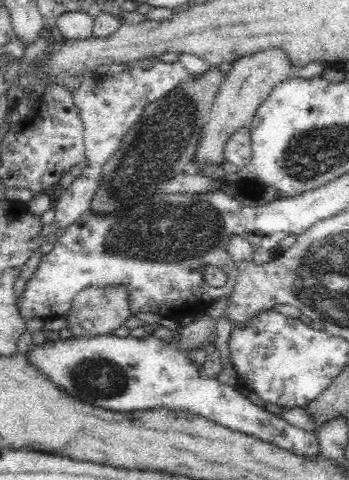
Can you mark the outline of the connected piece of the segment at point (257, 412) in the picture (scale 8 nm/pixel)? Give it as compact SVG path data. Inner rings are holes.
M104 333L95 337L78 338L73 336L69 339L60 338L51 342L46 340L40 346L33 344L27 352L27 359L36 370L40 371L40 374L56 384L60 390L92 406L123 413L162 407L172 410L188 409L219 425L248 434L263 442L281 446L284 450L294 452L298 456L316 458L316 454L321 454L314 430L306 432L282 419L280 414L275 415L252 403L248 397L242 394L239 386L223 384L218 379L203 375L202 370L198 370L198 365L188 358L188 354L176 349L172 343L168 344L166 341L156 338L153 333L146 338L134 338L131 334L118 337L112 333Z

